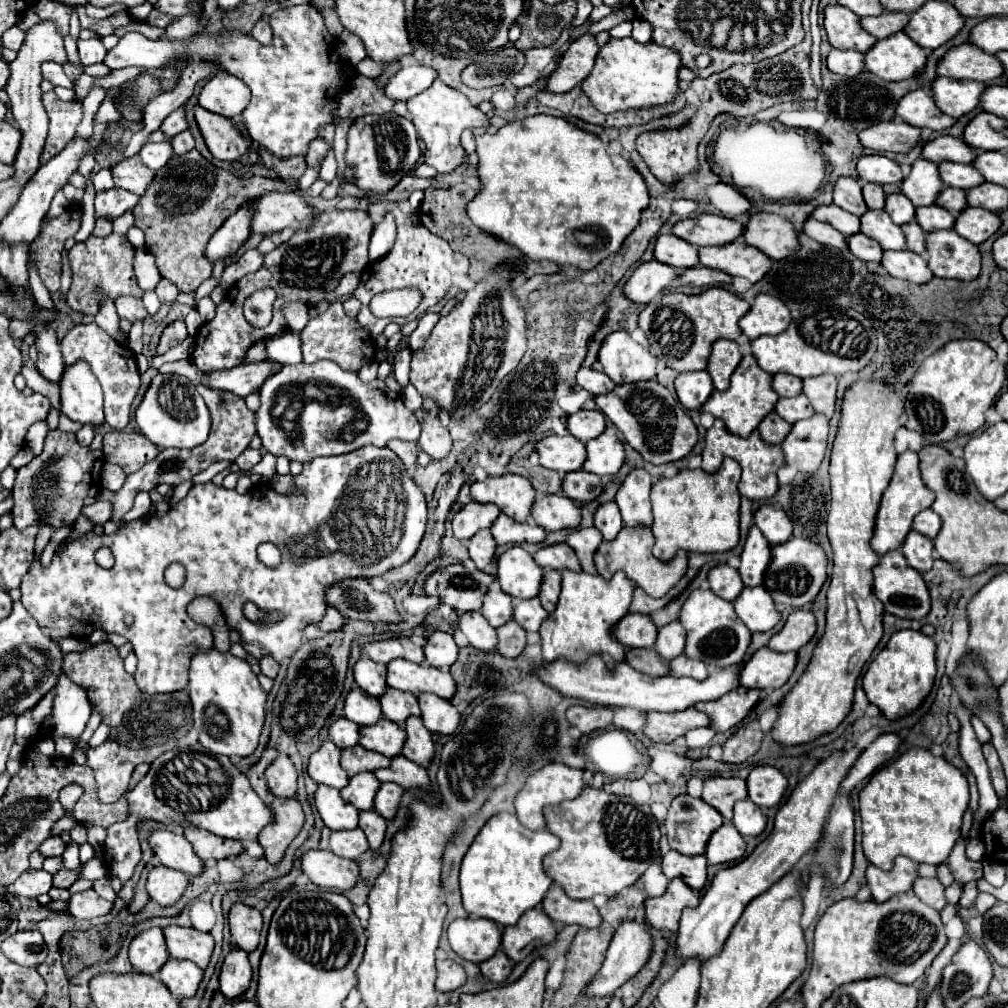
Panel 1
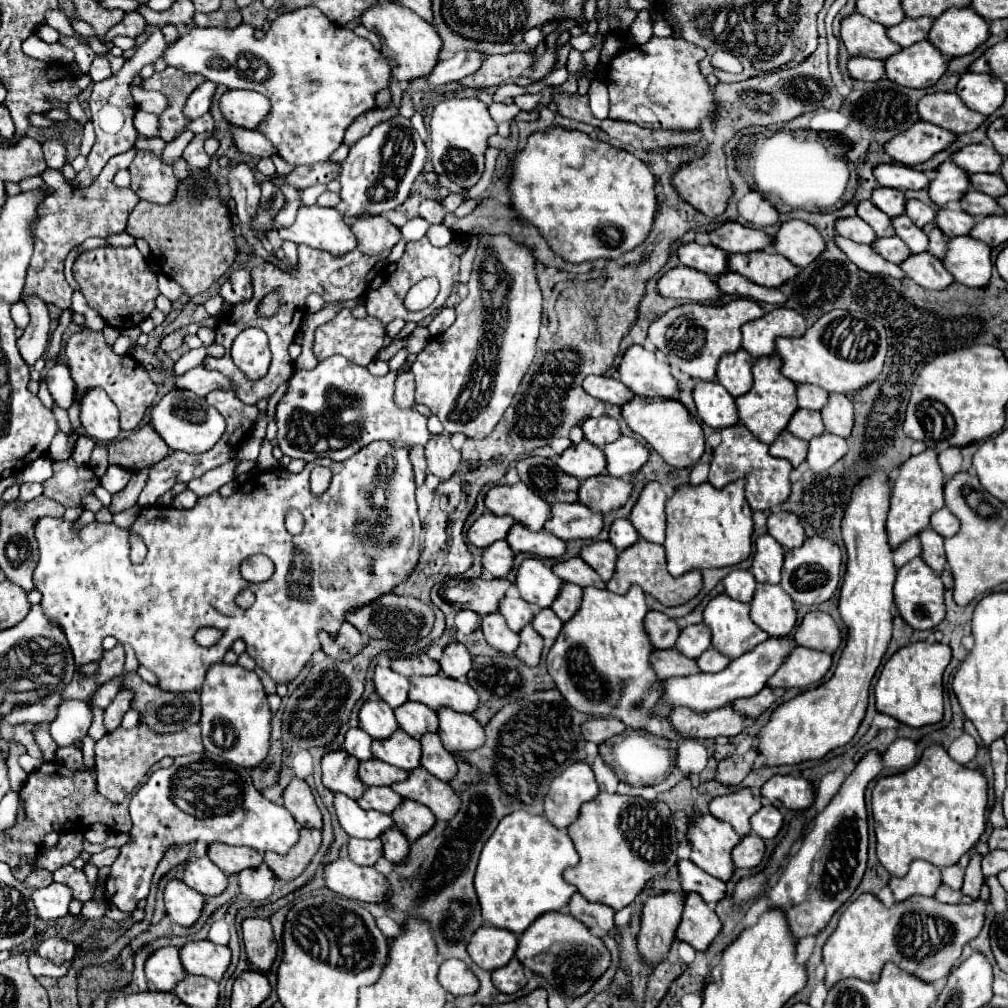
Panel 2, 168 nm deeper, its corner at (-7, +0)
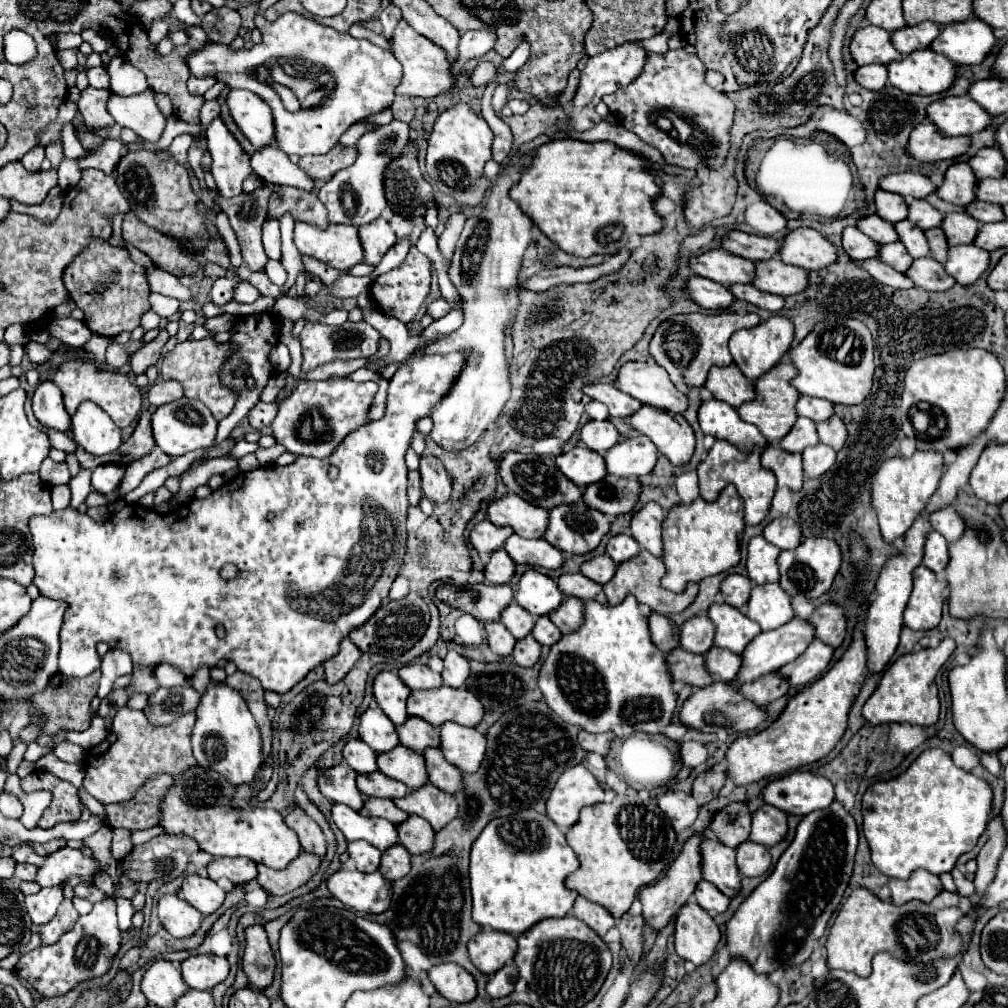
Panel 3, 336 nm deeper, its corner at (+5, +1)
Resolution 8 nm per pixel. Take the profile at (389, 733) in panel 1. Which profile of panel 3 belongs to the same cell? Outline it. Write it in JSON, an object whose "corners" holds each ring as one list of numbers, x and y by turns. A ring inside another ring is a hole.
{"corners":[[399,744,391,752,379,754,377,766,379,766,379,772,383,772,393,780,403,782,409,790,417,790,421,788,421,784,429,782,423,756,405,748,403,744]]}

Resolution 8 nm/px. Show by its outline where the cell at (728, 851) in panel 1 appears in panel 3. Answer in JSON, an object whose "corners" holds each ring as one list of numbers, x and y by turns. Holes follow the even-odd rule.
{"corners":[[747,840,737,848,737,866,743,876,763,876,771,866,771,854,765,846]]}

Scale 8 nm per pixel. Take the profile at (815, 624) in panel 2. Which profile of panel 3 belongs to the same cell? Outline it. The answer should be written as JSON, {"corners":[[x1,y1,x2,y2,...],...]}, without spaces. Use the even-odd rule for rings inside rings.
{"corners":[[823,604,815,608,809,622,815,626,815,638,837,648,845,640,847,632,847,614,837,604]]}

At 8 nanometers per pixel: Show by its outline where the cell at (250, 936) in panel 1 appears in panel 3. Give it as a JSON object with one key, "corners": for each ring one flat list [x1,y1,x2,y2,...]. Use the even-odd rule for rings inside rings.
{"corners":[[249,926,245,936,247,944,243,954,243,970,253,988,265,990,273,982,275,974,275,956,271,952,267,934,263,926]]}

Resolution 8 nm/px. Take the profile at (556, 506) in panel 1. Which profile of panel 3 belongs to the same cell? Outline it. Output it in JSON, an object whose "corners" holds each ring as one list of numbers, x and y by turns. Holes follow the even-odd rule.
{"corners":[[575,502,549,512,549,528,543,538,561,552,587,554,599,546,609,530,611,520,603,512,589,508,585,502]]}

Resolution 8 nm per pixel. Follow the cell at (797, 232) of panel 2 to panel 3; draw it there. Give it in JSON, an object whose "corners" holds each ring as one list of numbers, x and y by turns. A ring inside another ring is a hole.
{"corners":[[797,228,783,240,779,256,785,264,801,266,805,270,821,270,837,262,837,248,815,228]]}

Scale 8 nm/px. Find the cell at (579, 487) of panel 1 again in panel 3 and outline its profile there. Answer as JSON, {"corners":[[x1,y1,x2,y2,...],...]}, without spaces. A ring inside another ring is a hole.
{"corners":[[611,476,597,484,585,488,583,500,587,506,601,510,609,518,629,514,641,494,641,480,639,478,617,478]]}

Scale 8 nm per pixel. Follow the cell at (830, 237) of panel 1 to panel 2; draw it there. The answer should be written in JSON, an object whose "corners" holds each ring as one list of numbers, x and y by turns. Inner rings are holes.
{"corners":[[835,235,835,243,841,251,847,253,847,257,863,271,867,273,885,273,885,275,893,275,895,279,903,279,905,273,901,273,901,267,895,263,885,261,879,253,873,251,871,245,861,245,855,241,849,241,841,235]]}

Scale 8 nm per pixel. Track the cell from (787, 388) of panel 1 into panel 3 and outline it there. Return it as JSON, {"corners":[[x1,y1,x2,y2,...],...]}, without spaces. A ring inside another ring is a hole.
{"corners":[[801,396,797,402,797,414,805,416,809,420,815,420,815,422,825,422,825,420,829,420,829,416,835,414,835,410,829,400]]}

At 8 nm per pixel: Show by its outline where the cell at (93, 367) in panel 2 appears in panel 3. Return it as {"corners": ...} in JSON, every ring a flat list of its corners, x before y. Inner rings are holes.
{"corners":[[71,360,71,362,65,362,53,382,59,386,59,390,63,392,63,400,65,400,65,408,67,412,73,416,73,412,77,410,77,406,85,400,91,400,95,404,99,404,109,416,111,420,119,426,119,428,125,428,129,426,139,410,141,410,141,390,137,386,133,386,127,376,123,374,117,374,117,372,101,372,97,370,91,362,85,362,85,360]]}

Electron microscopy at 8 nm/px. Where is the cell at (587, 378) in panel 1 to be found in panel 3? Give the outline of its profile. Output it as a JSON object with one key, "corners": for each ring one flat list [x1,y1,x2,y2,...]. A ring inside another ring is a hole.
{"corners":[[613,384,585,386,585,394,597,402,603,402,609,408,609,416,613,418,629,418,633,416,633,412,637,412,637,408,643,406,639,400,631,398,629,394,623,394]]}

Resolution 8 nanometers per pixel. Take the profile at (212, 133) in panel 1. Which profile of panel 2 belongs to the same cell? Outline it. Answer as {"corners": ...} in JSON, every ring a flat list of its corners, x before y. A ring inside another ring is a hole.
{"corners":[[233,125,233,141,243,155,271,157,275,153,273,145,269,145,269,141,259,131,253,131,253,129,241,129]]}

